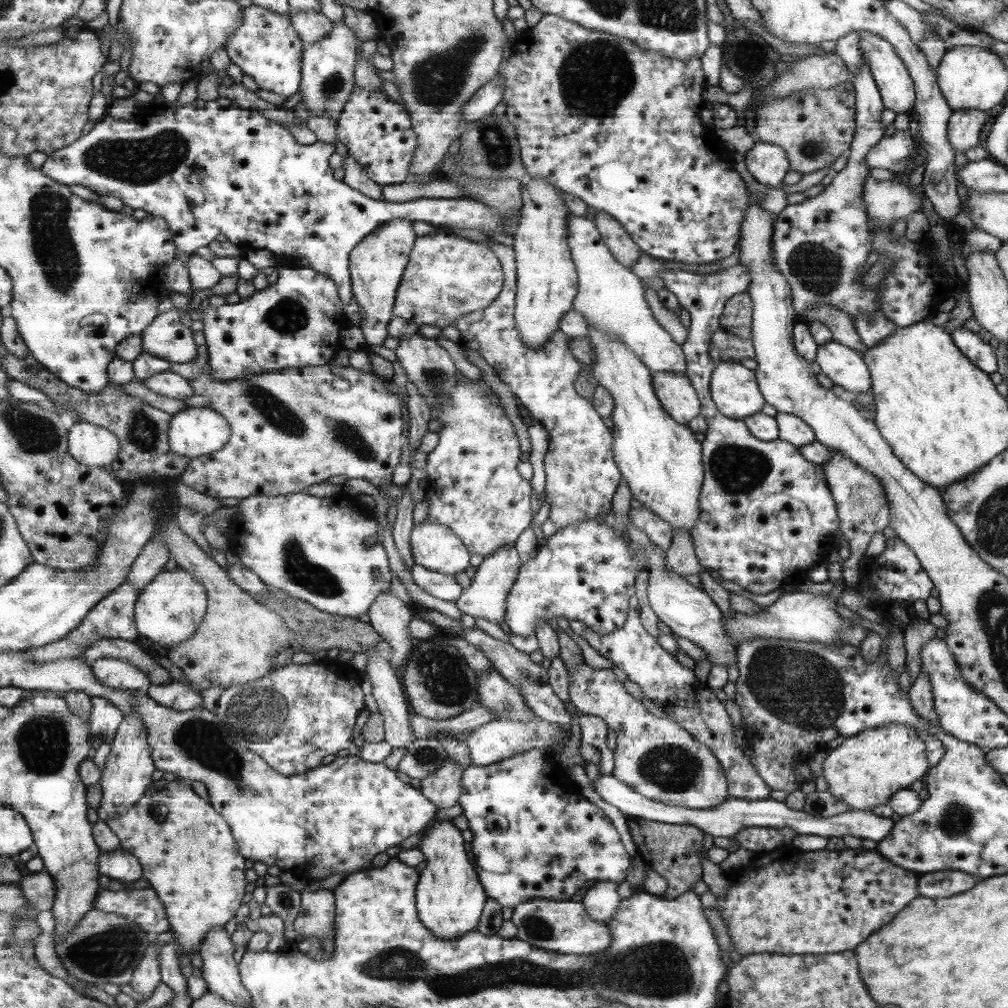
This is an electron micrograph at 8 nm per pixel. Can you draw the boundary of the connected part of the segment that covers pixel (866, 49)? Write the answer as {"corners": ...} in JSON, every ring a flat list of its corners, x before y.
{"corners":[[862,31,859,39,861,54,866,63,870,63,883,105,895,113,910,115,910,108,914,108,915,104,915,83,910,71,904,68,898,52,877,34]]}

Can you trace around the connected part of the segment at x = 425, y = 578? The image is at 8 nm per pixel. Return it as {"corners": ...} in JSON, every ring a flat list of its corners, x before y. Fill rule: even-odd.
{"corners":[[416,563,409,569,416,584,440,600,455,603,463,593,463,588,454,575,431,571]]}

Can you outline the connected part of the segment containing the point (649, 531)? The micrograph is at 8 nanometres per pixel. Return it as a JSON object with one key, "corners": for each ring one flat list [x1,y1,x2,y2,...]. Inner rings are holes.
{"corners":[[646,507,632,508,628,510,627,517,635,527,638,527,648,536,652,543,656,544,660,550,666,551,673,540,672,527,658,516,655,512]]}

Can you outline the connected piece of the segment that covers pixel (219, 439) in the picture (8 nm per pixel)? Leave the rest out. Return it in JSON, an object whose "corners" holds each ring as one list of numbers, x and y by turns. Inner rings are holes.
{"corners":[[210,408,182,409,172,416,168,429,170,450,191,460,224,449,231,435,231,424]]}

